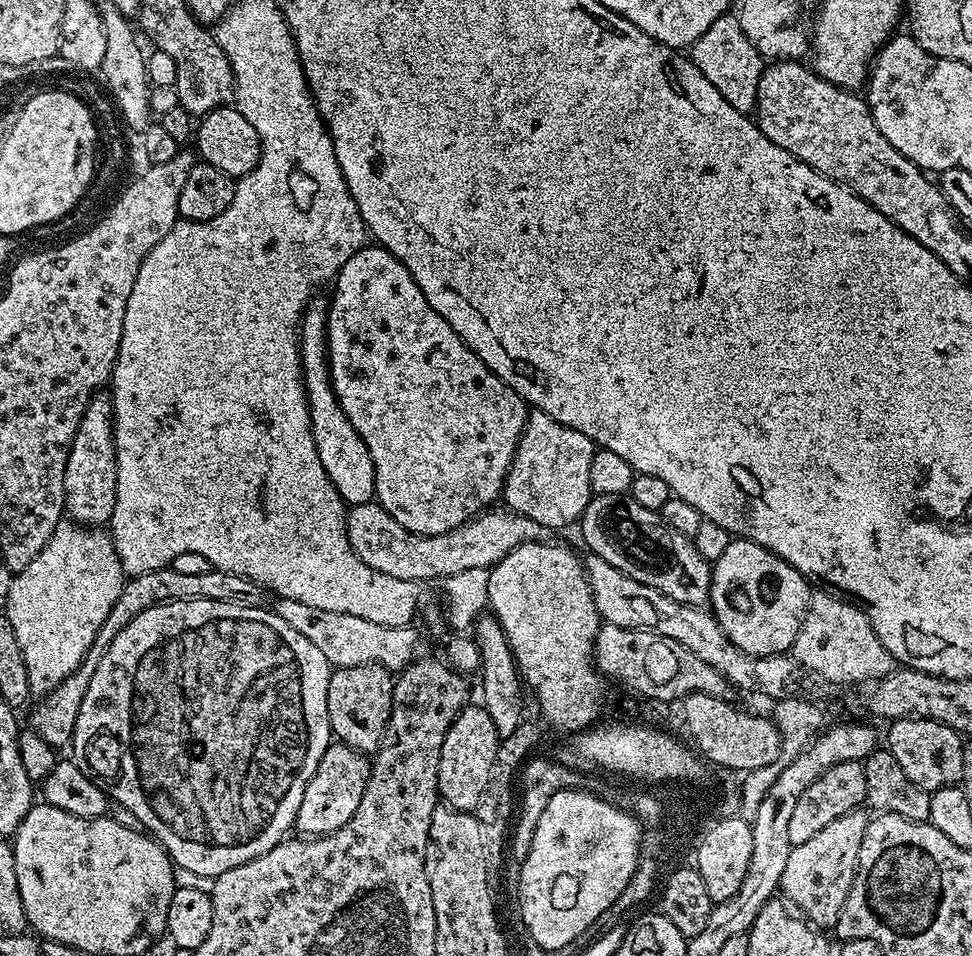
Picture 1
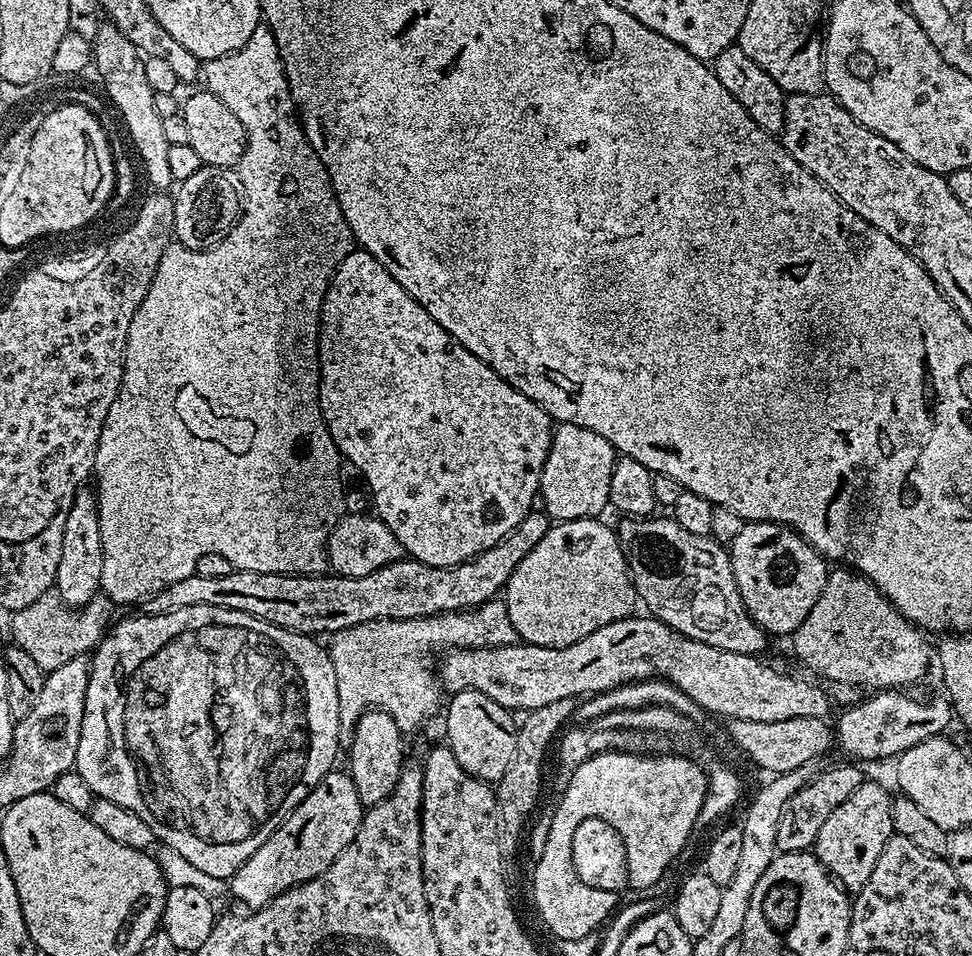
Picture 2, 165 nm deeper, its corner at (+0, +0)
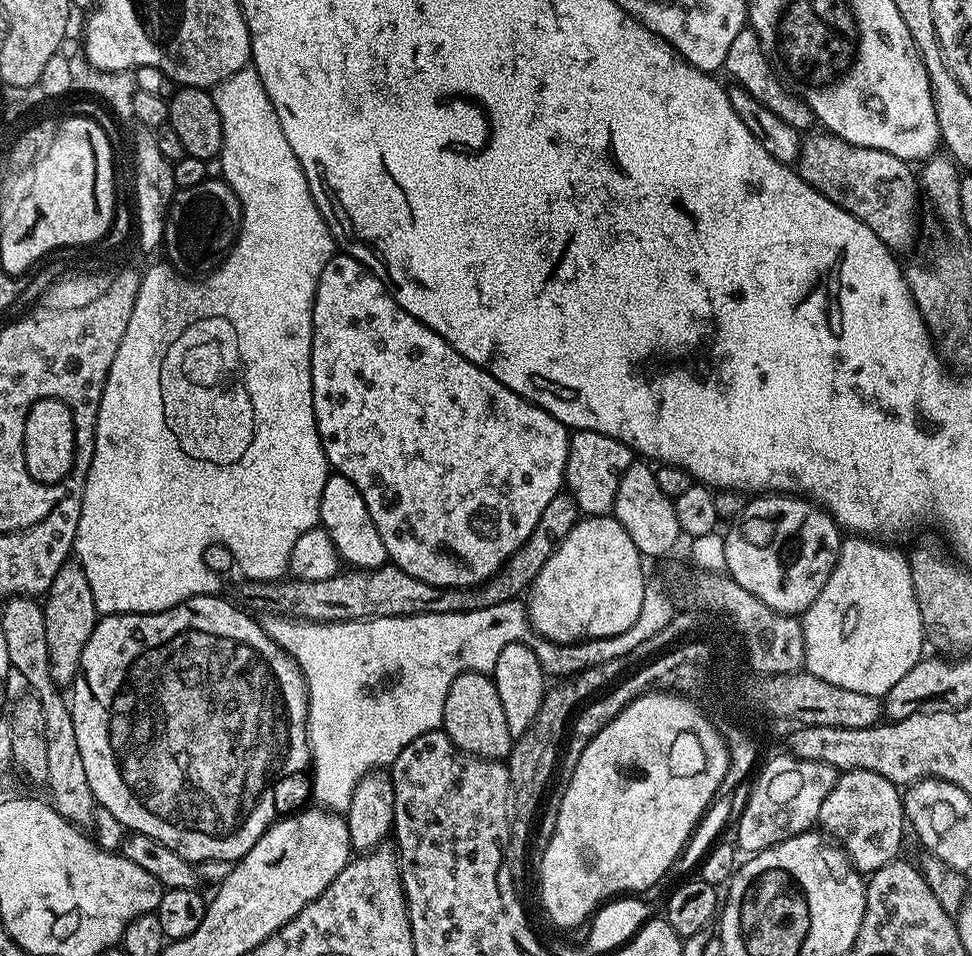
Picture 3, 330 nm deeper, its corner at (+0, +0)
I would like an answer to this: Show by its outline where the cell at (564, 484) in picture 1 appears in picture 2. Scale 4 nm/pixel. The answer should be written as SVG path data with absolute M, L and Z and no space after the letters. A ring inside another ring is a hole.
M557 423L552 433L550 450L546 454L544 469L540 474L538 500L543 511L547 512L549 517L556 522L599 517L600 511L609 507L610 474L617 459L616 449L610 446L610 442L606 442L606 438L602 438L602 434L594 434L594 430L586 430L582 426Z

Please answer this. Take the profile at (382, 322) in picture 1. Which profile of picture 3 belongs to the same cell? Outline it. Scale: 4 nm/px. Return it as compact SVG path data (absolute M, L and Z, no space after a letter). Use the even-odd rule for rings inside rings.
M340 254L333 255L332 259L326 262L326 266L318 278L316 297L313 298L312 405L314 406L316 429L320 435L322 450L326 454L329 465L339 475L349 479L360 492L360 496L365 502L366 510L370 514L370 518L373 519L373 526L376 528L377 534L380 535L387 559L391 563L398 565L406 574L410 574L427 584L442 586L443 588L471 588L477 584L483 584L486 577L490 576L502 562L500 539L503 538L504 532L510 531L512 524L516 524L517 530L520 531L519 535L521 537L528 536L530 530L534 530L534 526L538 524L538 518L542 516L542 510L546 510L546 506L550 506L550 502L555 496L561 495L565 458L568 456L569 429L565 428L562 422L555 420L546 410L542 410L538 405L532 404L528 400L523 400L521 396L514 394L514 390L510 390L502 382L495 380L485 368L471 364L465 356L458 354L452 349L437 332L430 330L430 326L418 322L418 318L414 318L406 310L402 310L402 306L398 306L398 302L394 302L394 298L388 293L388 288L384 282L378 279L366 265L347 254L341 254L341 256Z

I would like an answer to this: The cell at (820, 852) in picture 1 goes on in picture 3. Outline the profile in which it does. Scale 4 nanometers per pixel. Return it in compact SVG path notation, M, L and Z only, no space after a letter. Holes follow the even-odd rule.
M870 770L840 772L834 790L822 802L819 827L824 827L834 839L840 840L848 860L863 874L876 872L901 855L900 843L906 832L906 817L902 792L891 780Z

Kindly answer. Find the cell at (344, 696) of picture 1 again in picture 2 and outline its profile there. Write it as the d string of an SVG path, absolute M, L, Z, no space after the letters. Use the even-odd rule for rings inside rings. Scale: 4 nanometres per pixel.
M366 710L356 719L356 726L352 729L350 737L352 749L348 752L346 771L352 777L361 805L377 804L392 792L400 777L400 769L406 763L404 744L400 739L400 727L396 725L389 712Z

